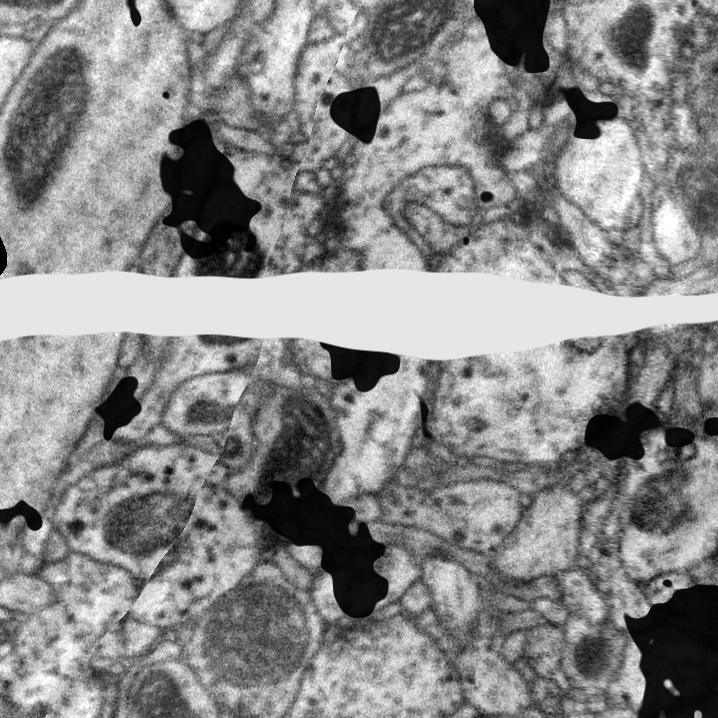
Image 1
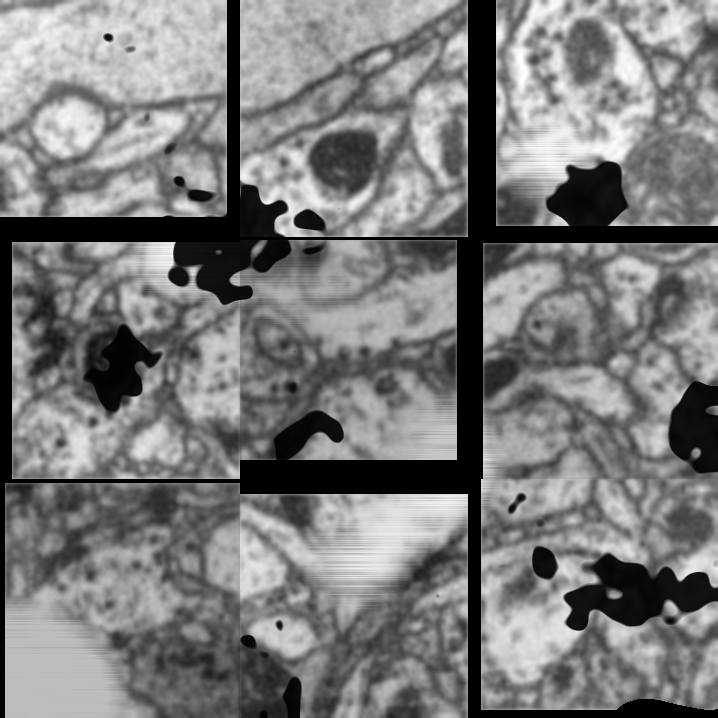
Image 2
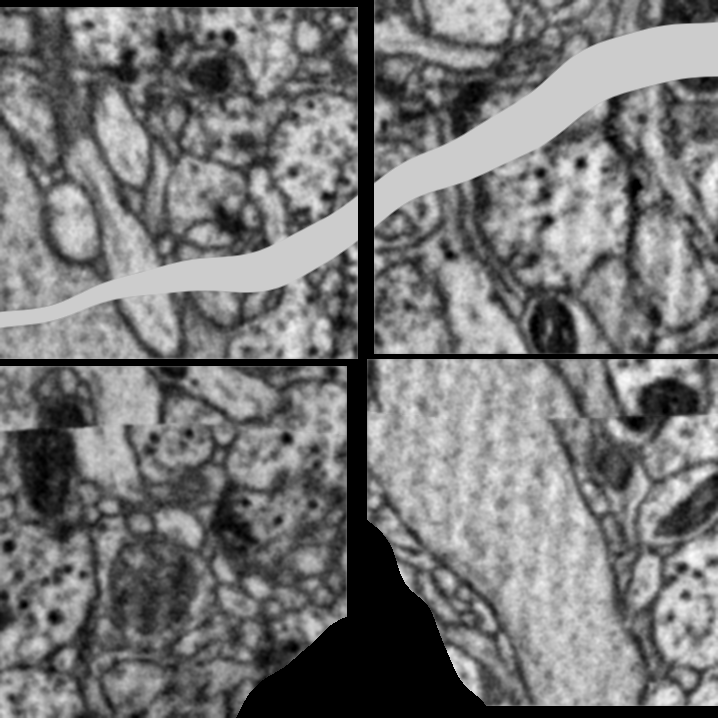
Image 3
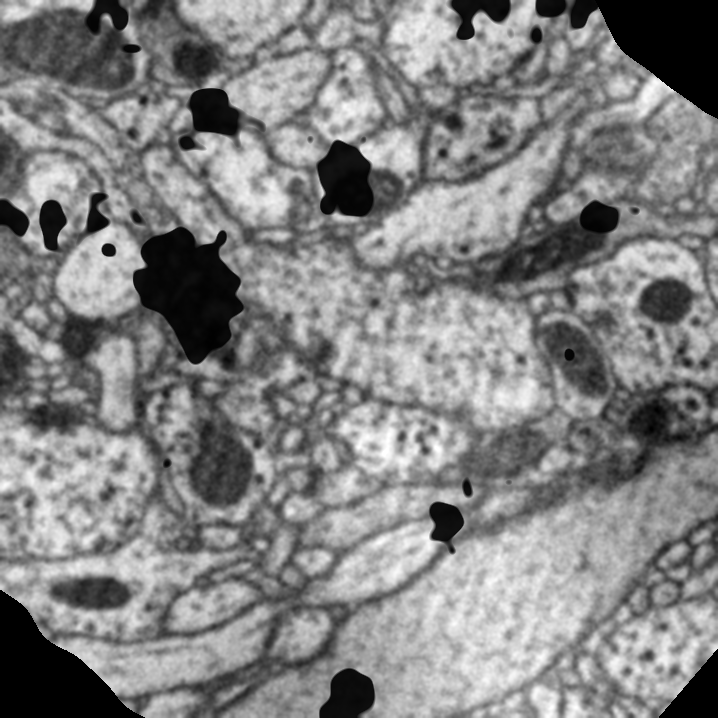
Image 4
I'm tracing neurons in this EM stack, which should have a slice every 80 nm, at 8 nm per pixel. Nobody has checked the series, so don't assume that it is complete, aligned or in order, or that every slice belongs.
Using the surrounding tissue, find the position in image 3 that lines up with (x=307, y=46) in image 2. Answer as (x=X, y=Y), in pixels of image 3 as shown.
(x=538, y=475)

